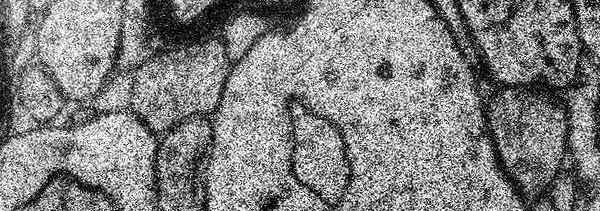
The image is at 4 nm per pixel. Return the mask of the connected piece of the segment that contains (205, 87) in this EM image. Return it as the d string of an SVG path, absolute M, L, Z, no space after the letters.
M218 36L207 37L204 41L191 41L188 45L179 45L176 49L167 49L164 53L152 52L134 70L131 81L130 112L145 123L156 135L168 133L177 123L194 117L211 117L217 103L221 103L221 91L225 91L225 79L229 75L233 59L225 51L225 43Z

